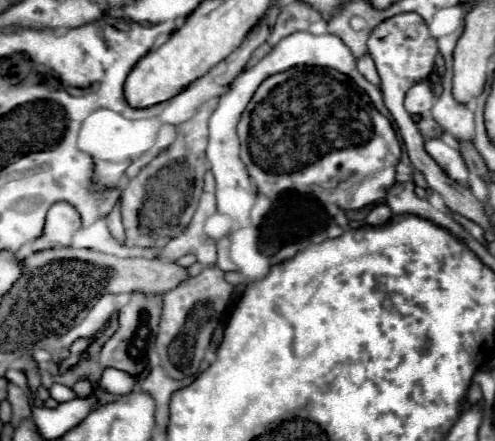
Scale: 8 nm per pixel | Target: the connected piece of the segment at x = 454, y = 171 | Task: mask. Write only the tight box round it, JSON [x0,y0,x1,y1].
[425,139,469,187]

